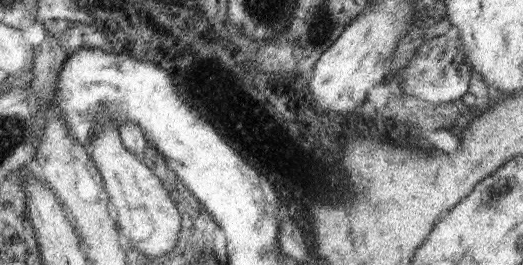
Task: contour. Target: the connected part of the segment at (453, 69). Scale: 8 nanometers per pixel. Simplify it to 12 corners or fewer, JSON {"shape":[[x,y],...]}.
{"shape":[[459,29],[429,39],[394,70],[401,94],[460,103],[472,66]]}

